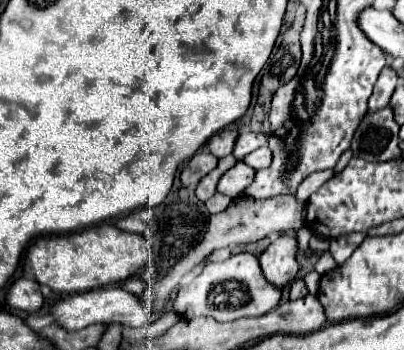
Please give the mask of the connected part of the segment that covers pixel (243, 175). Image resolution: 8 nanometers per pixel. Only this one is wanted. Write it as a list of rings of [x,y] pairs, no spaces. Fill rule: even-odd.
[[[237,162],[229,172],[225,172],[221,176],[221,180],[217,184],[217,192],[227,194],[231,198],[237,198],[253,182],[253,176],[255,176],[253,168],[249,168],[243,162]]]

